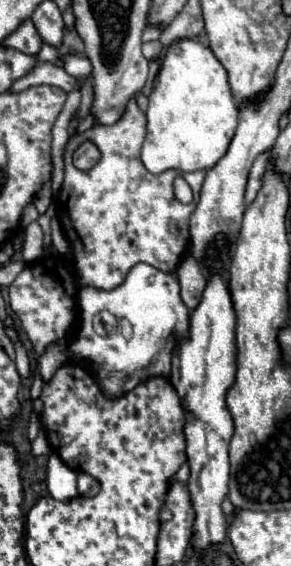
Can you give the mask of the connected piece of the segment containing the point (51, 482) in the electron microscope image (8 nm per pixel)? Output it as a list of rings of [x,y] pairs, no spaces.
[[[51,453],[49,465],[47,465],[47,487],[51,497],[57,501],[71,501],[79,497],[77,473],[69,469],[55,453]]]

